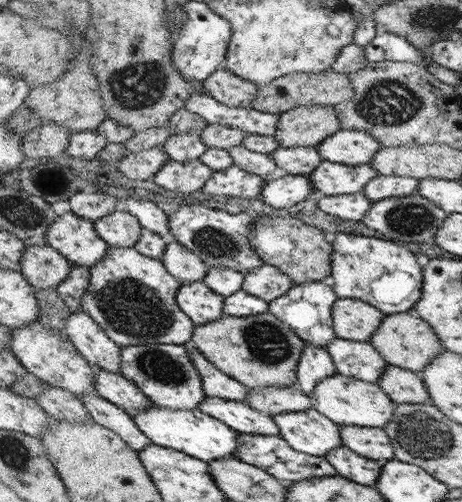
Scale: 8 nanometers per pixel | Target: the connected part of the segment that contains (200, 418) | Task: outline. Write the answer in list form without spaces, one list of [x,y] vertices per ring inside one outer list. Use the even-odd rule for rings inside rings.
[[[153,404],[151,408],[145,408],[134,418],[138,426],[152,438],[155,444],[175,448],[206,462],[232,457],[239,448],[239,433],[231,425],[218,420],[215,416],[210,416],[202,409],[178,410]]]

